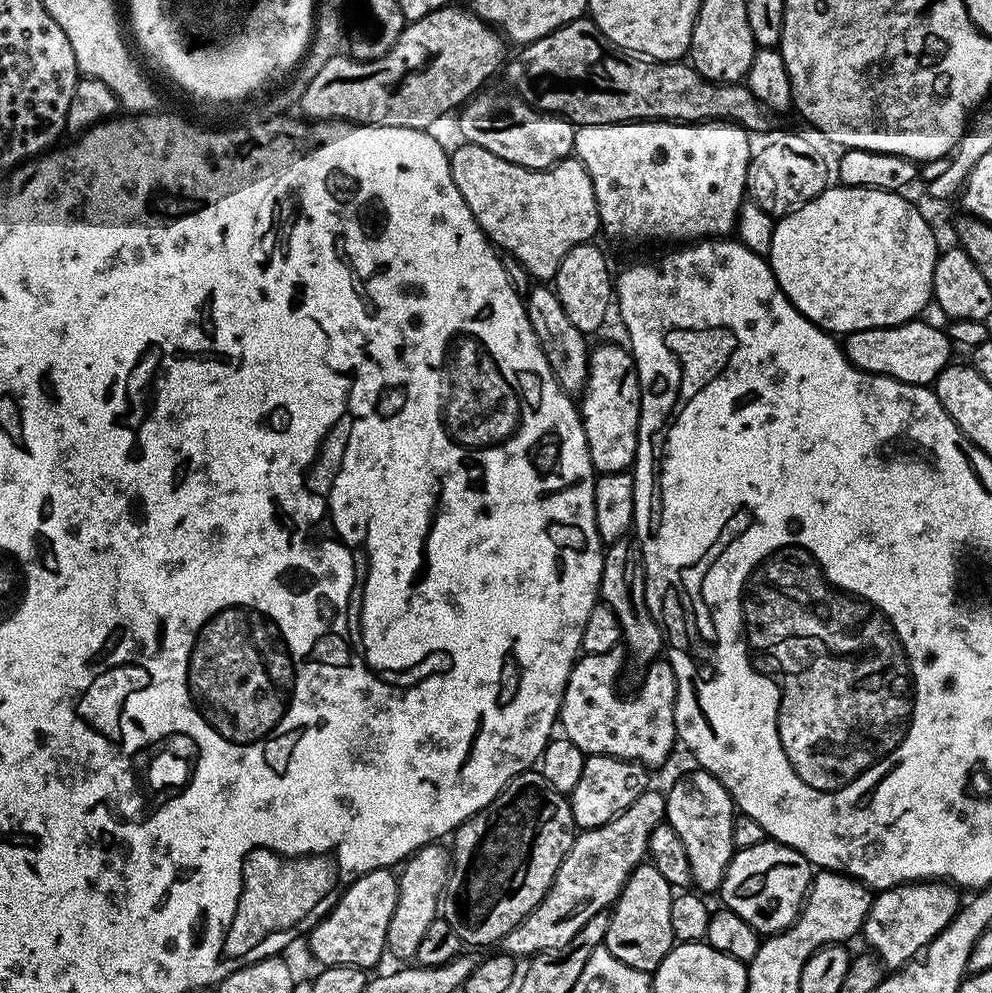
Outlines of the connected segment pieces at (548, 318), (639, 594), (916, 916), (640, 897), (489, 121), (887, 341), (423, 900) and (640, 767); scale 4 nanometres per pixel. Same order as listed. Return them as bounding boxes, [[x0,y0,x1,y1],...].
[[523,282,589,397],[600,535,666,670],[862,880,962,970],[603,862,674,973],[459,90,577,168],[843,318,954,385],[387,843,450,957],[570,756,649,829]]

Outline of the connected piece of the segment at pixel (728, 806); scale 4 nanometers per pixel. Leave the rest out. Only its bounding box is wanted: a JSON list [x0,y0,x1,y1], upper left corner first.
[666,770,734,893]

